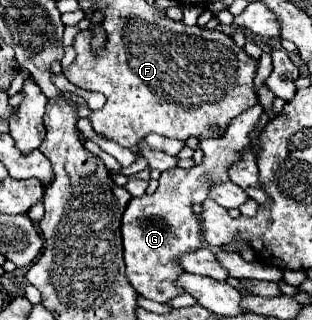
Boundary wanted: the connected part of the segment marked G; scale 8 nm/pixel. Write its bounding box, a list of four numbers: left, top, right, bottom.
[122,103,262,303]

